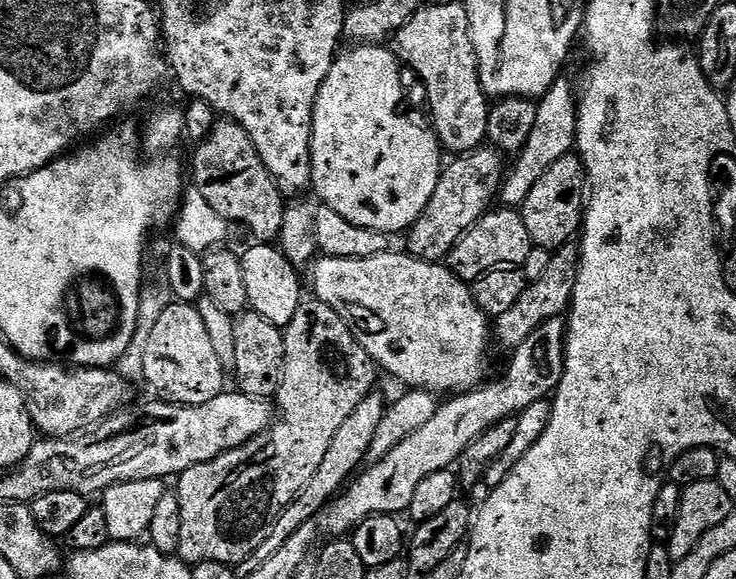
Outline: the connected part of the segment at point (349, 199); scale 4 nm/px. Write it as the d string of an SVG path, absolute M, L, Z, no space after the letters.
M352 46L349 52L341 51L333 60L330 70L326 74L326 80L320 84L316 103L312 106L312 183L311 187L321 196L327 207L334 209L346 222L354 222L354 226L369 228L375 232L387 232L389 234L407 233L417 218L426 210L430 198L434 194L434 186L438 186L442 171L442 149L436 133L427 123L419 124L408 116L400 113L400 103L404 100L404 88L400 85L401 65L391 51L384 46Z

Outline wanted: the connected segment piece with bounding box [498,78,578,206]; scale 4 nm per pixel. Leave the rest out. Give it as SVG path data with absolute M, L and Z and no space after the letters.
M561 78L548 87L547 92L539 97L536 104L536 117L534 126L526 138L523 150L515 157L512 169L507 169L503 177L498 200L504 206L523 206L530 190L554 166L554 162L561 160L563 156L569 155L573 151L576 142L576 109L578 107L577 97L574 95L574 88L566 82L567 79Z

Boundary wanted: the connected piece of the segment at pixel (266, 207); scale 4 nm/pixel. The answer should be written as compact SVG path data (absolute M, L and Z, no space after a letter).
M227 118L217 119L212 125L212 132L206 139L195 145L196 153L192 156L191 183L202 192L202 197L213 206L214 210L228 221L229 225L244 224L244 228L256 242L276 242L280 238L282 218L286 207L286 197L274 182L274 178L266 170L262 158L258 158L258 150L254 150L254 142L242 126Z

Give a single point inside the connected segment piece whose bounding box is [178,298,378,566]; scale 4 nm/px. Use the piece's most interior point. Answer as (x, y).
(228, 505)

